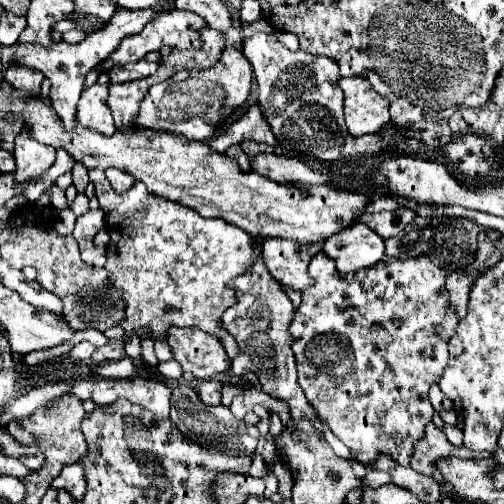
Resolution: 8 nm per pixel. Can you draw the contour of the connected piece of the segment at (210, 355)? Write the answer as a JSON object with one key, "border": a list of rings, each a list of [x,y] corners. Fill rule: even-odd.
{"border":[[[174,326],[168,330],[168,344],[174,360],[180,362],[184,372],[192,372],[194,378],[212,378],[214,374],[228,372],[232,366],[220,340],[200,328]]]}

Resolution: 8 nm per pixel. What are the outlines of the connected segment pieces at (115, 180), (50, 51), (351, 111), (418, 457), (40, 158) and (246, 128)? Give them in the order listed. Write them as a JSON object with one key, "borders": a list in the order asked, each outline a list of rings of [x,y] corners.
{"borders":[[[[108,168],[108,170],[106,170],[106,178],[110,180],[112,188],[114,188],[118,194],[130,190],[132,184],[134,184],[134,178],[132,178],[130,174],[126,174],[126,172],[122,172],[122,170],[116,170],[116,168]]],[[[146,8],[146,10],[118,10],[106,28],[102,28],[100,32],[92,32],[86,36],[84,42],[80,44],[66,44],[66,42],[58,42],[52,48],[44,48],[38,44],[12,44],[12,46],[2,46],[2,62],[4,66],[8,64],[22,64],[22,66],[30,66],[40,70],[48,80],[50,80],[50,100],[52,100],[52,108],[56,110],[56,114],[60,116],[60,120],[64,122],[66,128],[74,128],[76,126],[76,104],[80,100],[80,92],[82,92],[82,84],[86,74],[96,68],[100,64],[100,60],[108,58],[116,46],[120,44],[120,40],[124,36],[136,34],[140,32],[152,18],[156,12],[160,10],[170,10],[168,8]]],[[[340,78],[344,92],[344,118],[352,136],[374,134],[388,122],[388,100],[384,100],[364,78]]],[[[430,422],[424,430],[424,438],[416,442],[416,452],[412,454],[412,460],[410,460],[410,466],[416,470],[416,472],[422,472],[426,476],[432,476],[436,478],[440,484],[442,484],[442,476],[440,472],[434,468],[434,460],[436,458],[442,458],[442,456],[458,456],[458,458],[486,458],[486,452],[484,454],[478,454],[478,452],[470,452],[470,454],[464,454],[464,448],[456,448],[448,442],[444,430],[440,430],[434,422]]],[[[22,130],[22,134],[16,138],[16,182],[26,182],[36,176],[40,176],[44,170],[48,170],[56,160],[56,150],[34,144],[34,140],[28,140],[28,132]]],[[[250,106],[248,112],[236,120],[226,132],[214,136],[210,140],[210,146],[218,152],[226,152],[232,144],[240,144],[244,140],[256,140],[256,142],[264,142],[270,146],[278,146],[278,140],[274,138],[268,122],[264,120],[262,112],[258,106]]]]}

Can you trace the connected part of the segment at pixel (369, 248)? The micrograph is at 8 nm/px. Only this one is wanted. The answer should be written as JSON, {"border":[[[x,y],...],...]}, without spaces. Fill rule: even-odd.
{"border":[[[356,222],[352,228],[330,236],[324,244],[324,252],[334,258],[340,274],[348,274],[378,264],[384,258],[384,238],[366,224]]]}

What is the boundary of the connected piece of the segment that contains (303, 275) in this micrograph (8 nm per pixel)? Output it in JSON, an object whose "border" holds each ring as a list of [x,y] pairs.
{"border":[[[262,240],[262,256],[270,274],[294,290],[304,290],[312,284],[308,264],[314,254],[322,250],[322,240],[316,244],[296,244],[296,240]]]}

